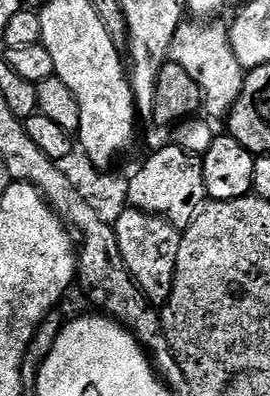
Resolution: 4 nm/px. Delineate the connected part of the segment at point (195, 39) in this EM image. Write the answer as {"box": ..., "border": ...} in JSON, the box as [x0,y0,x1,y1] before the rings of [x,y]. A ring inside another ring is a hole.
{"box":[170,19,246,118],"border":[[[186,19],[178,26],[176,35],[170,47],[170,61],[175,65],[184,67],[189,77],[200,87],[202,106],[205,116],[229,118],[232,107],[240,95],[246,82],[246,73],[236,59],[236,53],[230,46],[230,30],[224,24],[203,23],[198,19]]]}

